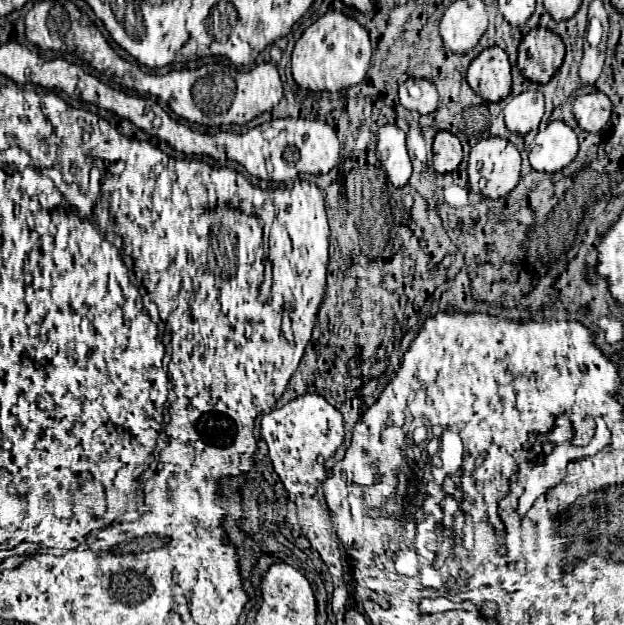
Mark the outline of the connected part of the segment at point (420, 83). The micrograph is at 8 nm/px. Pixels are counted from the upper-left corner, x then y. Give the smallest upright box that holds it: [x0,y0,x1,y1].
[400,79,438,115]

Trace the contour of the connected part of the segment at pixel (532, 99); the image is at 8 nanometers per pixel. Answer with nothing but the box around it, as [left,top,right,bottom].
[504,89,544,133]

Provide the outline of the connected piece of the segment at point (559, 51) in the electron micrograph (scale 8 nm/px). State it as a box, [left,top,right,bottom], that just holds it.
[518,27,564,83]

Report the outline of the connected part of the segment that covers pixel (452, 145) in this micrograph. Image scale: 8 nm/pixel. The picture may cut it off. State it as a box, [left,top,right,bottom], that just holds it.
[434,131,462,173]

